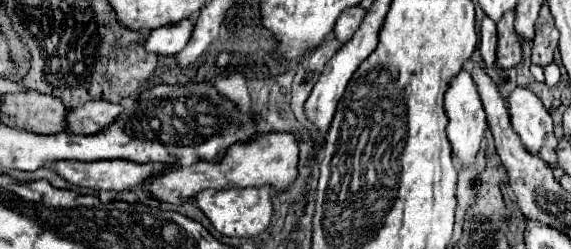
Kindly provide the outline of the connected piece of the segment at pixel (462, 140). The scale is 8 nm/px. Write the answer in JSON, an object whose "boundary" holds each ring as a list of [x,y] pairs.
{"boundary":[[[461,71],[453,77],[453,81],[449,81],[449,89],[445,91],[445,113],[447,113],[447,137],[451,141],[453,153],[457,157],[459,163],[469,165],[475,161],[475,155],[479,151],[479,145],[483,141],[485,129],[487,129],[487,119],[485,119],[485,111],[477,93],[475,83],[471,81],[471,73],[469,71]]]}

